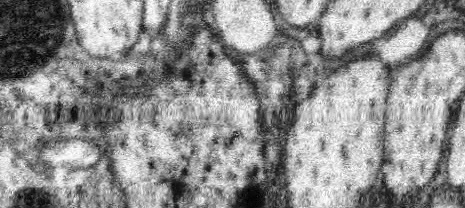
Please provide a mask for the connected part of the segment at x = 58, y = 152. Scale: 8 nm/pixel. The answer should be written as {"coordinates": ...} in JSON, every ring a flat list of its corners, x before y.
{"coordinates":[[72,139,72,141,62,141,46,147,42,153,42,163,50,167,58,167,58,165,90,167,98,163,100,157,102,157,102,149,94,141]]}

